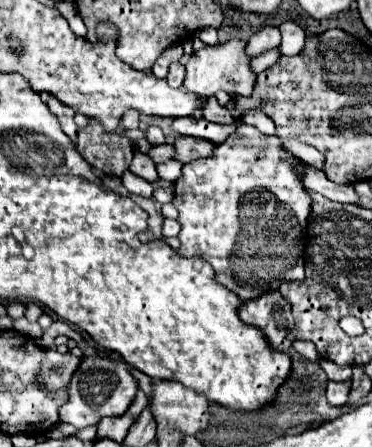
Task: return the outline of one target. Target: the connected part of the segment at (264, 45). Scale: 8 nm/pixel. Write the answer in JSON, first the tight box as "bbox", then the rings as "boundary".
{"bbox":[246,26,280,58],"boundary":[[[266,26],[266,28],[262,28],[260,32],[256,32],[256,34],[248,40],[246,54],[248,54],[250,58],[254,58],[254,56],[264,54],[266,50],[278,48],[278,44],[280,44],[280,32],[278,32],[278,28]]]}

